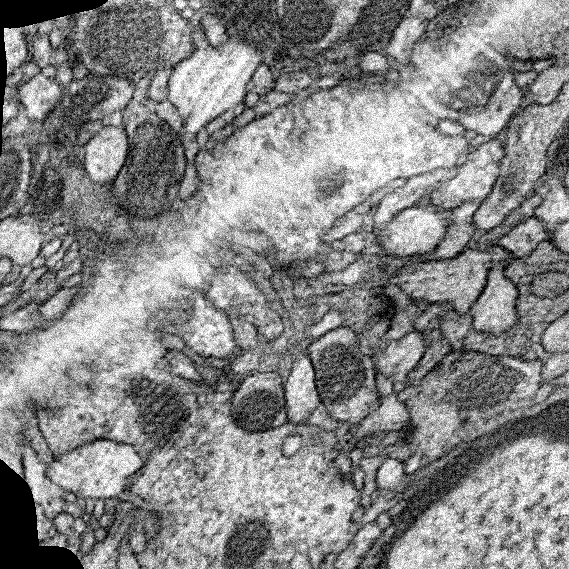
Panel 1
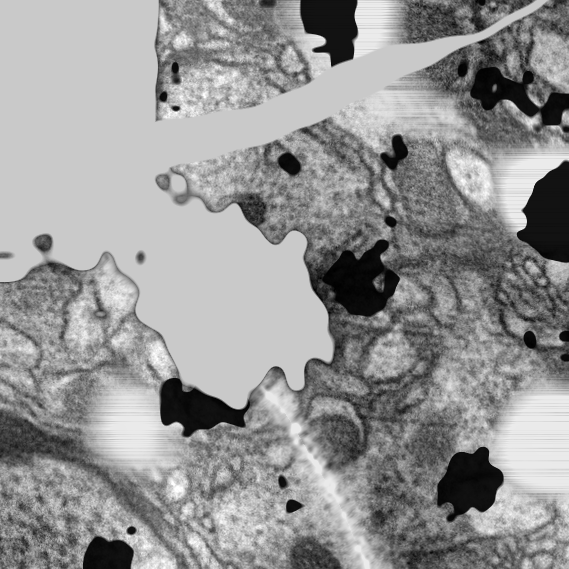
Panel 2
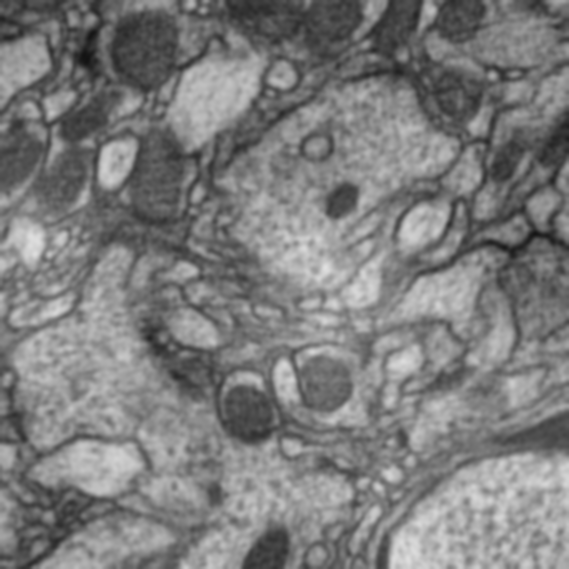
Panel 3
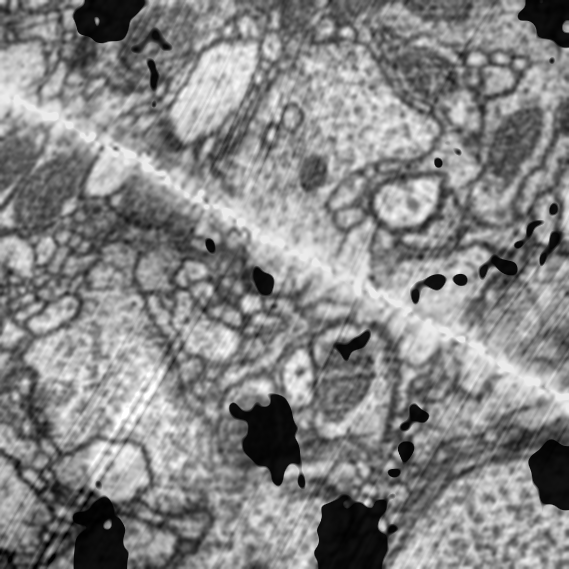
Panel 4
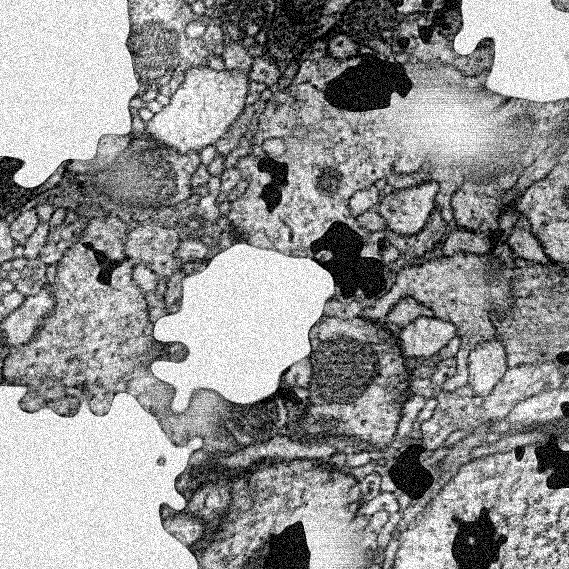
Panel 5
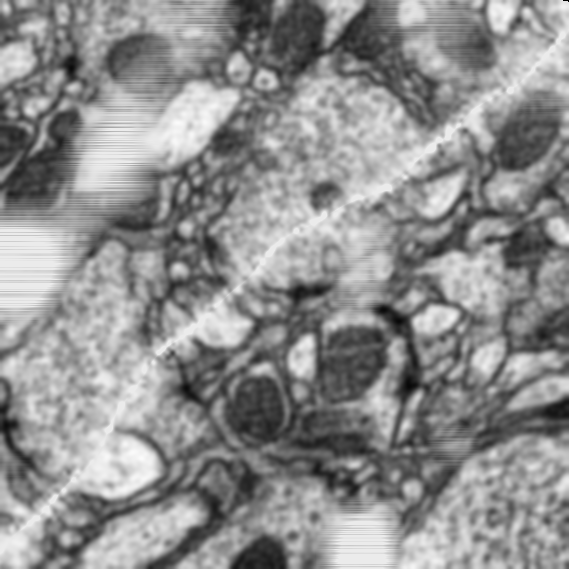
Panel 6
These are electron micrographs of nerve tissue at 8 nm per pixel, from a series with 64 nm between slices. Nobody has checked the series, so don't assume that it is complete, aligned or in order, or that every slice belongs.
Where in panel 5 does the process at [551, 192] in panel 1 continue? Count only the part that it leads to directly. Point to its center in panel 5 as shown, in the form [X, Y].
[523, 242]

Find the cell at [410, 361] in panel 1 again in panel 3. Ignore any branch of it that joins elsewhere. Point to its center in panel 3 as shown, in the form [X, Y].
[404, 362]

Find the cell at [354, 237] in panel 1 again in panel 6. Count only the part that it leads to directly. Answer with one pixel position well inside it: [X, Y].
[398, 210]

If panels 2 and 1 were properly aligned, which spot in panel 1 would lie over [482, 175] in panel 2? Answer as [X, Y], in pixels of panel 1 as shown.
[94, 156]

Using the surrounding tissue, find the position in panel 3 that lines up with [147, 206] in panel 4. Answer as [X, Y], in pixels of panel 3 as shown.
[146, 206]

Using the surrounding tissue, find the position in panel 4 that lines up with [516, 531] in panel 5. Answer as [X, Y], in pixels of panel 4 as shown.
[507, 538]

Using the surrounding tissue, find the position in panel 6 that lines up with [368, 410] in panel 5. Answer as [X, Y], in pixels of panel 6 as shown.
[369, 405]

